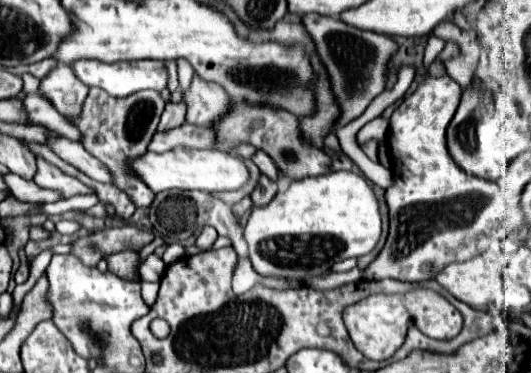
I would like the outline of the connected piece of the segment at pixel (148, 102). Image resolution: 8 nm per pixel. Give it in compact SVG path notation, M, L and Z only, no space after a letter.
M91 88L89 96L81 106L81 114L77 118L69 118L69 122L77 126L77 130L81 132L81 144L85 146L85 150L97 156L109 168L109 172L113 174L113 184L119 190L123 190L137 208L151 206L155 194L139 178L131 176L125 170L125 162L129 158L137 158L139 154L147 152L147 146L157 130L163 108L165 108L165 100L161 98L159 92L143 90L131 94L129 98L113 98L103 90Z

